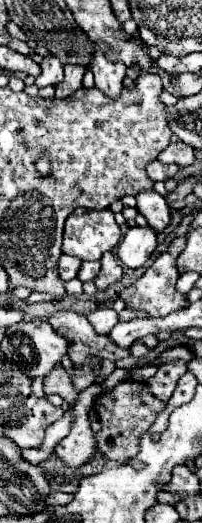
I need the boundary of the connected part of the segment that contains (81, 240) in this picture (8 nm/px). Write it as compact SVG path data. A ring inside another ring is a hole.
M76 208L64 226L62 252L80 260L100 260L122 238L120 226L110 208L86 210Z

